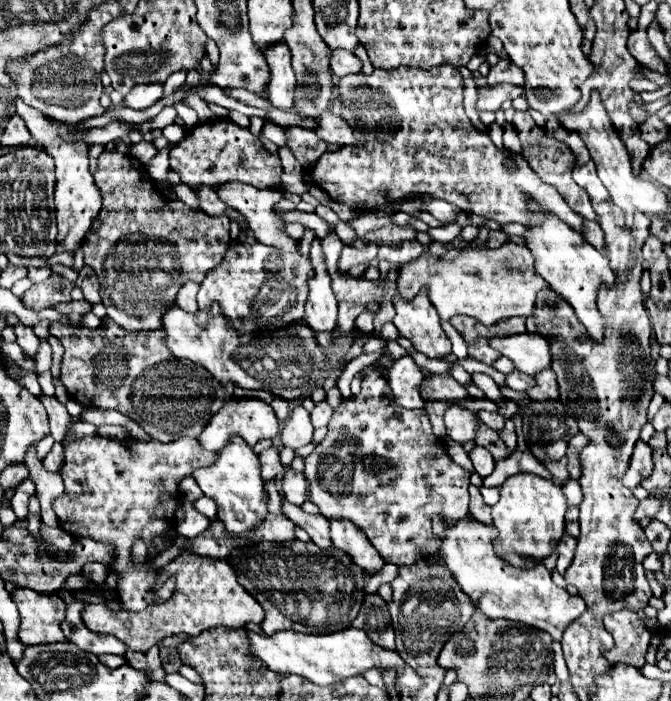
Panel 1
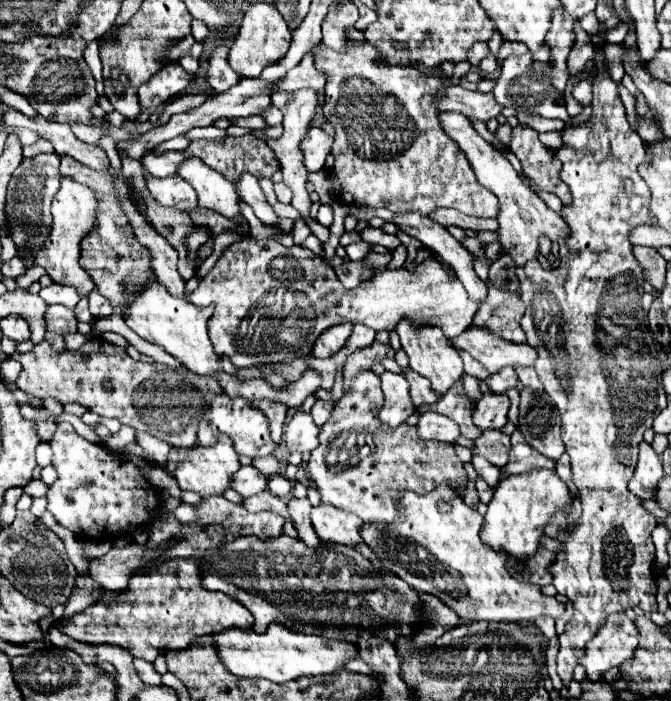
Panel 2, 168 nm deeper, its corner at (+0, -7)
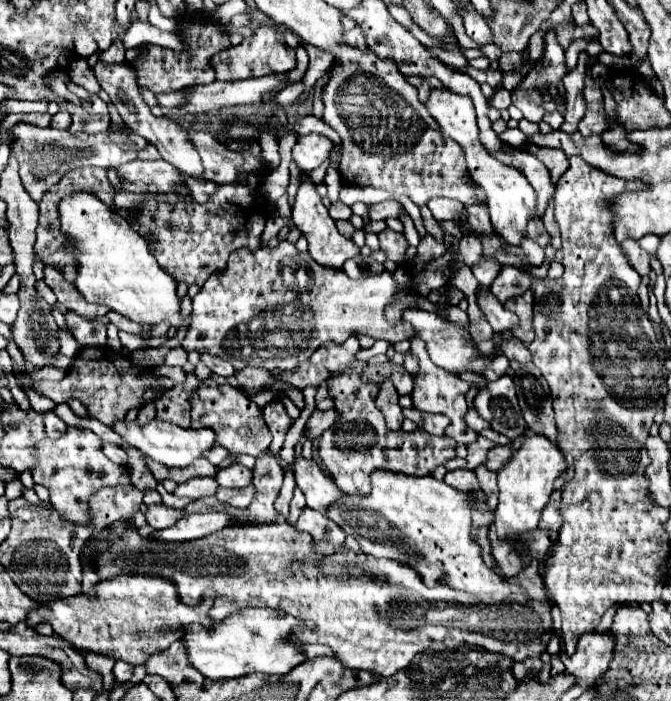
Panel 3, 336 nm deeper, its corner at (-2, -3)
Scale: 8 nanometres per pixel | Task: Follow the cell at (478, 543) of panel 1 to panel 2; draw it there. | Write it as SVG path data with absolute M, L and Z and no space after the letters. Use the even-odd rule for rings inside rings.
M439 485L427 495L417 495L413 491L405 491L405 495L399 501L397 507L399 515L395 521L389 523L363 523L361 537L363 543L381 559L383 567L407 581L415 591L429 593L439 597L445 605L449 605L461 619L465 621L535 621L541 615L559 617L565 613L565 605L559 603L555 597L547 597L541 593L537 585L531 583L519 583L517 577L513 577L505 569L507 555L505 551L495 551L487 543L481 541L479 533L483 527L483 517L469 507L453 487ZM437 501L445 501L451 505L449 513L441 513L437 507Z

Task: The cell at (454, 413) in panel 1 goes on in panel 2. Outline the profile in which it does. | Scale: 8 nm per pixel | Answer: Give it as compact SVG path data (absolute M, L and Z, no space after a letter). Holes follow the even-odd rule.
M423 413L419 417L419 423L417 423L417 433L421 439L437 439L437 441L447 441L447 443L455 443L457 437L461 435L459 433L459 425L445 417L445 415L439 415L439 413Z

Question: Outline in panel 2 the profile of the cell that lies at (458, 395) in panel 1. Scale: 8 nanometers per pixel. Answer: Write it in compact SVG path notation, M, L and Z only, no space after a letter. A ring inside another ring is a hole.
M405 369L403 375L409 381L409 397L415 407L423 403L435 403L439 399L439 395L431 391L431 383L427 383L427 379L423 379L421 375L415 375L415 371L411 369Z

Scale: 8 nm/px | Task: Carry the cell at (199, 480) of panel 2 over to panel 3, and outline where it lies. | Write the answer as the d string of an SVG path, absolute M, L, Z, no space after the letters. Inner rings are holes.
M119 421L112 427L117 431L129 445L133 445L135 449L139 449L143 455L151 457L157 463L163 463L169 469L185 469L189 465L193 465L193 461L197 461L199 457L203 457L207 451L211 451L215 447L215 431L211 429L183 429L179 425L173 423L165 423L165 421L149 421L147 425L137 425L137 421Z

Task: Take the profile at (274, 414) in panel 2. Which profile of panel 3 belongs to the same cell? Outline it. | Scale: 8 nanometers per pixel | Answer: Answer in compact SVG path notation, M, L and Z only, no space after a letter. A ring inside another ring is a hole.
M271 401L263 407L263 417L265 417L265 423L273 435L273 441L271 441L271 453L279 453L281 447L283 447L283 441L285 441L285 433L289 431L291 427L291 419L285 411L285 407L279 403L279 401Z

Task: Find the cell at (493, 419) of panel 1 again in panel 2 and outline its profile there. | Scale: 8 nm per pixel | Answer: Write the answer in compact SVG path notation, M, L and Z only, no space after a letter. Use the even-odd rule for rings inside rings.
M485 393L473 411L473 421L479 429L501 429L507 423L509 413L509 397L497 393Z

